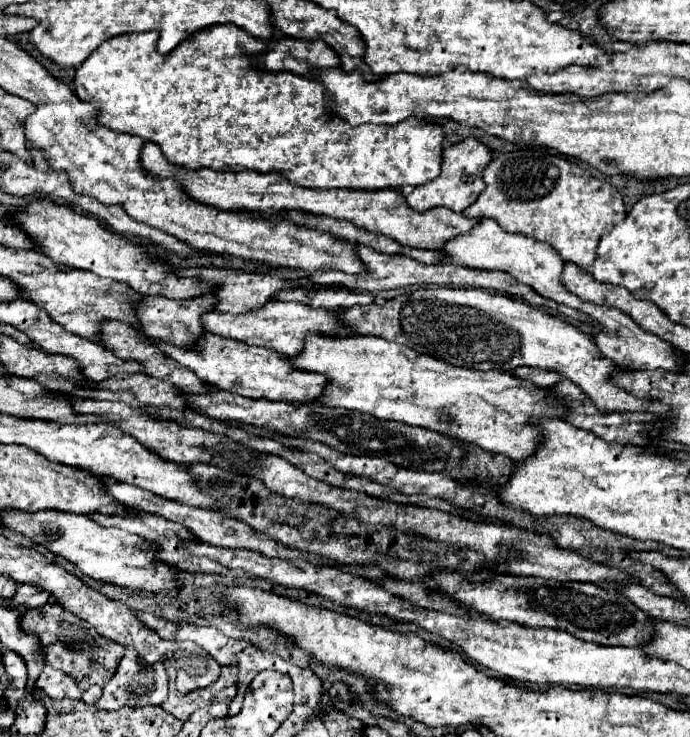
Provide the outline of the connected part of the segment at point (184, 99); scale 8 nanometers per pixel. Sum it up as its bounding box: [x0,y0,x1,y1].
[73,25,443,191]

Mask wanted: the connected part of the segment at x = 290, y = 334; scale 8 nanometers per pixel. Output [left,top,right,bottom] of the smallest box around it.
[201,301,351,355]

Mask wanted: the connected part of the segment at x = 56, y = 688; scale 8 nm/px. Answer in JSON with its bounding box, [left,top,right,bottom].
[37,665,83,699]

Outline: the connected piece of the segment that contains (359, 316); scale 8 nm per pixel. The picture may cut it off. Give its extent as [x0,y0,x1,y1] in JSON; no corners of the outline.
[341,287,669,413]

